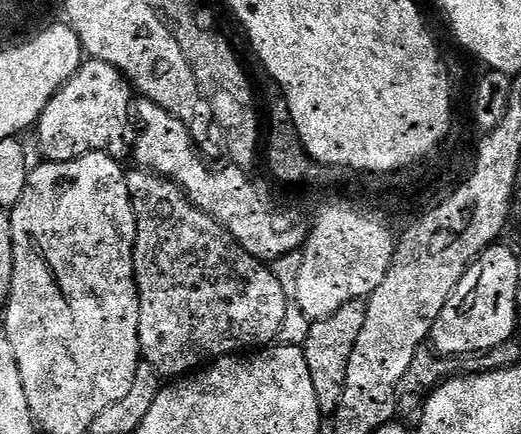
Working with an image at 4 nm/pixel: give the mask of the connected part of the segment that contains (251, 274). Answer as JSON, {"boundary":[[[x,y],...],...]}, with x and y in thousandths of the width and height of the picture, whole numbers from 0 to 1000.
{"boundary":[[[259,385],[242,396],[246,447],[261,493],[261,558],[257,560],[257,647],[265,661],[269,687],[267,797],[271,827],[290,839],[311,871],[347,871],[426,820],[445,820],[470,813],[474,806],[495,806],[505,797],[518,797],[534,783],[539,753],[547,737],[547,719],[560,705],[553,689],[553,666],[539,657],[537,643],[524,629],[516,606],[495,599],[484,585],[468,578],[457,555],[415,502],[407,502],[392,484],[380,479],[353,447],[344,424],[319,406],[303,406],[296,396],[282,396],[278,387]]]}

